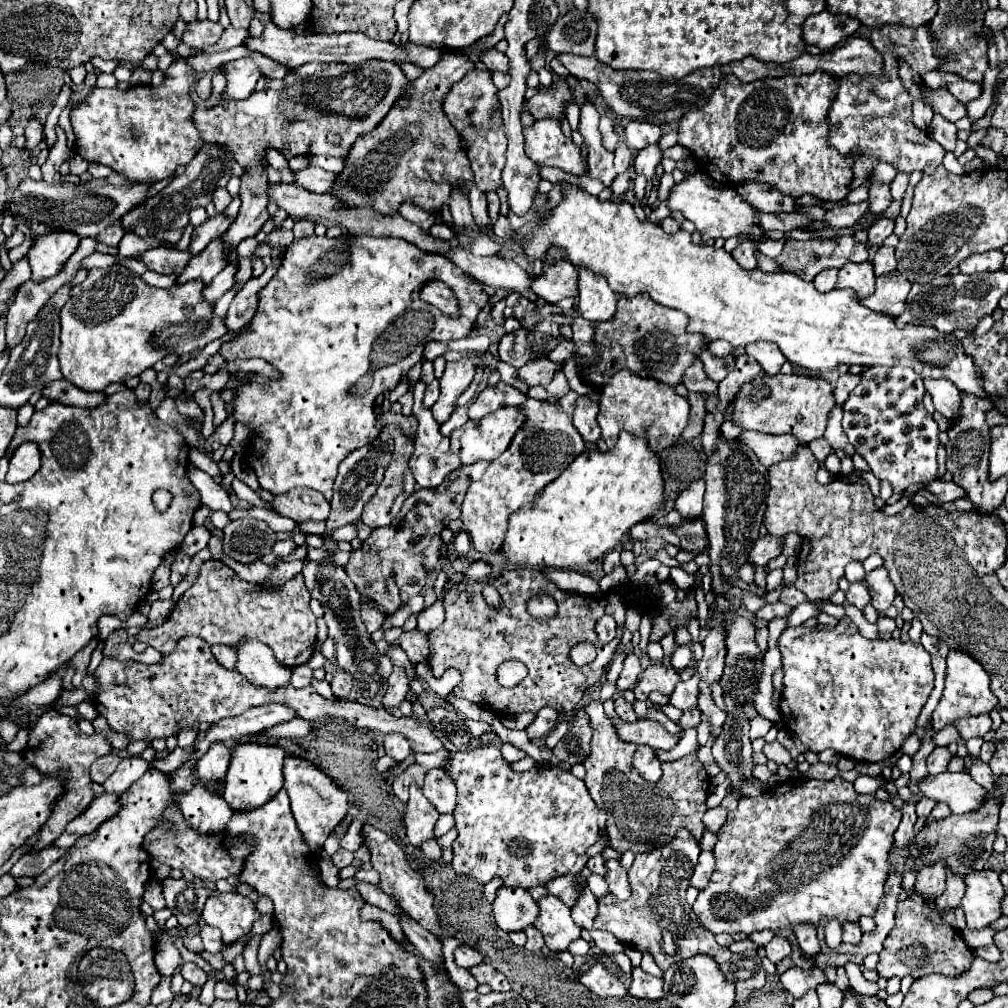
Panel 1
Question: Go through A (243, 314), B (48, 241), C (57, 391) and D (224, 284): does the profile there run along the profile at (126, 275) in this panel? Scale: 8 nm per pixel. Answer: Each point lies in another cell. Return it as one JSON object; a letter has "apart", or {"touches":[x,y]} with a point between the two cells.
{"A":{"touches":[226,324]},"B":"apart","C":{"touches":[79,387]},"D":{"touches":[205,297]}}

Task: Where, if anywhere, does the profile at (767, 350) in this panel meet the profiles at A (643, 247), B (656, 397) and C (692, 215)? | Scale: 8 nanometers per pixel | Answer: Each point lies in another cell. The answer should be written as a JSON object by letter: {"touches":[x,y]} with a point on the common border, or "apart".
{"A":{"touches":[772,343]},"B":"apart","C":"apart"}

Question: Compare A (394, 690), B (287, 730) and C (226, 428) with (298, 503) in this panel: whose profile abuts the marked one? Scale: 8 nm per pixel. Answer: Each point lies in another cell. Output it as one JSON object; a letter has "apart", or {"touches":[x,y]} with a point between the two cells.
{"A":"apart","B":"apart","C":"apart"}

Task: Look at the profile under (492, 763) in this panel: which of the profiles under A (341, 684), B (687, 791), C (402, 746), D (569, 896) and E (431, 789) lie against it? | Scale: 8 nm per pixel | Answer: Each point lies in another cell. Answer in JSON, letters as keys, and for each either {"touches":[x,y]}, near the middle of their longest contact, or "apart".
{"A":"apart","B":{"touches":[589,795]},"C":"apart","D":{"touches":[561,874]},"E":{"touches":[455,787]}}

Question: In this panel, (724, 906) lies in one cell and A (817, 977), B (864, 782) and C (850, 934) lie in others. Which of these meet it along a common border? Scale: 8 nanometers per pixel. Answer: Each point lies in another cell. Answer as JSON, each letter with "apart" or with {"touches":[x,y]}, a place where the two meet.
{"A":{"touches":[795,965]},"B":{"touches":[861,792]},"C":{"touches":[850,921]}}

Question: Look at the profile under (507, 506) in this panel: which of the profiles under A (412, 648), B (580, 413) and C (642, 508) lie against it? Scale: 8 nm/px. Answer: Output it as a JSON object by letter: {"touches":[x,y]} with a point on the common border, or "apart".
{"A":"apart","B":{"touches":[577,430]},"C":{"touches":[535,496]}}

